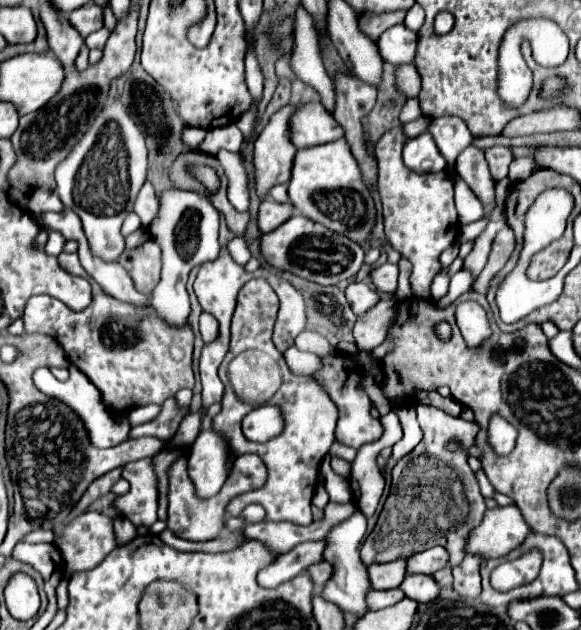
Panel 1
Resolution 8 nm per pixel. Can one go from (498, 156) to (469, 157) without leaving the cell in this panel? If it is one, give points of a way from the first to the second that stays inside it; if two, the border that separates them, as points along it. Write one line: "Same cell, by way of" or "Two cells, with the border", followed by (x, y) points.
Two cells, with the border (485, 150), (485, 159), (488, 163), (489, 172), (492, 176), (492, 179), (495, 182)

